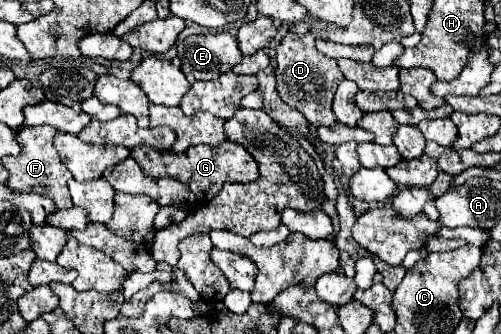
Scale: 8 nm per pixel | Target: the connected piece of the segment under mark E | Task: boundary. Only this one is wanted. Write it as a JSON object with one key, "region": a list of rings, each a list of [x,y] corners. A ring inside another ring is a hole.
{"region":[[[229,31],[191,35],[179,45],[181,71],[189,81],[217,79],[241,61],[237,39]]]}

